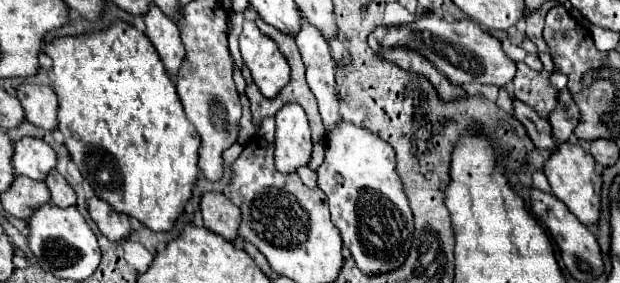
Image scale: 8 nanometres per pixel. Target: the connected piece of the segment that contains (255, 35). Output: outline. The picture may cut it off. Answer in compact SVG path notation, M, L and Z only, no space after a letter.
M244 21L240 53L264 97L272 99L280 93L280 89L284 89L284 85L288 85L290 65L286 57L276 49L276 43L256 27L254 21Z

